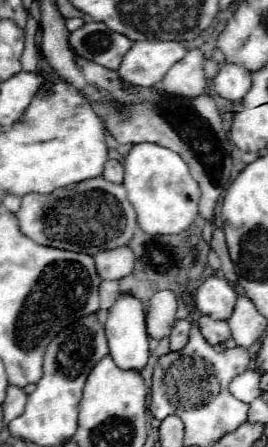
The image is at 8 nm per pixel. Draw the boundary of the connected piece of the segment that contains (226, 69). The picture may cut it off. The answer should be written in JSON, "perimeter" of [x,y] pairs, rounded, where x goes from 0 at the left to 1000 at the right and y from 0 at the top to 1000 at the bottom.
{"perimeter":[[[840,139],[817,166],[787,179],[787,188],[817,215],[862,228],[892,228],[907,210],[922,210],[922,201],[937,197],[937,161],[907,148]]]}

